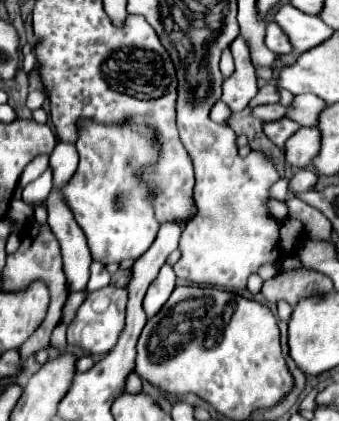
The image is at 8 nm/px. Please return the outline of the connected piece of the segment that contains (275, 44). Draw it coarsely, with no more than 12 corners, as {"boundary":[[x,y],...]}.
{"boundary":[[266,25],[264,45],[276,55],[292,53],[278,25]]}

